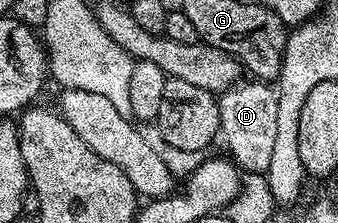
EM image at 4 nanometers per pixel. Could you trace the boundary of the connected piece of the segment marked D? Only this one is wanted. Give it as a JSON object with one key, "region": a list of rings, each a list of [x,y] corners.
{"region":[[[239,82],[227,88],[217,101],[218,127],[221,143],[226,143],[229,159],[246,174],[264,174],[268,161],[272,159],[272,145],[276,143],[276,102],[277,91],[269,83]]]}

